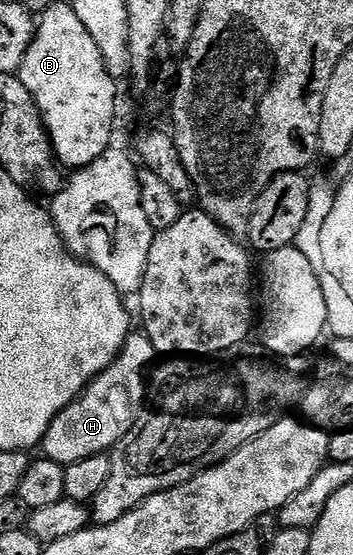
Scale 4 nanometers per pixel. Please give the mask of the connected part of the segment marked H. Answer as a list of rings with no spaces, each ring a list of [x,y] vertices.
[[[130,334],[115,362],[93,379],[82,391],[80,399],[67,405],[67,409],[63,409],[59,417],[55,417],[43,440],[44,458],[68,465],[87,457],[112,452],[118,444],[128,439],[146,406],[147,384],[158,359],[157,350],[146,335]]]

